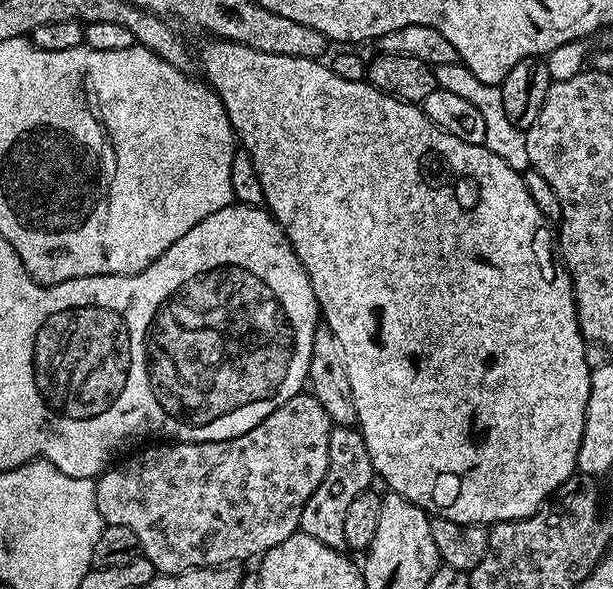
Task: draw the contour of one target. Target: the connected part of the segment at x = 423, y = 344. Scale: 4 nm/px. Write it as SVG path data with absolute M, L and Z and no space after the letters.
M209 39L205 46L199 49L199 65L205 69L204 80L208 82L214 93L221 98L225 114L233 124L233 132L236 140L245 144L249 157L253 160L253 169L257 172L257 181L261 184L261 193L265 196L264 208L273 214L285 237L293 244L293 250L309 276L311 287L315 291L315 299L320 316L324 324L339 339L339 347L343 347L343 359L347 363L347 379L351 383L351 396L355 403L357 419L356 428L360 429L363 439L367 443L367 451L371 455L373 472L378 478L381 477L389 484L388 488L400 497L405 497L411 503L415 503L420 509L433 517L446 517L455 523L464 525L484 525L492 527L498 521L518 521L524 517L530 517L535 510L541 508L557 490L574 476L577 469L577 456L579 455L579 443L583 439L583 427L585 426L585 412L587 411L587 399L589 398L589 375L590 367L585 358L585 344L581 338L581 328L577 322L577 303L573 300L573 278L565 270L564 264L559 260L558 250L555 248L555 229L547 218L535 207L535 199L531 199L531 191L527 191L527 183L524 176L511 168L506 162L495 155L486 145L472 145L463 143L463 139L455 139L455 135L444 133L437 125L432 125L425 118L424 113L416 104L403 101L399 97L393 97L381 89L369 84L368 80L348 81L339 79L328 64L320 65L320 60L312 57L288 57L287 55L275 55L264 53L258 49L252 49L246 45L240 45L238 41L223 41L220 39Z

